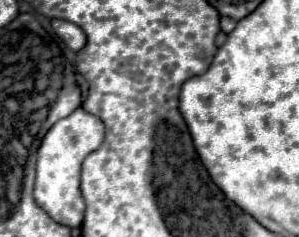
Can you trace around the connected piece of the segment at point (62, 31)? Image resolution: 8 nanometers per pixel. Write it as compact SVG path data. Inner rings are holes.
M52 19L52 29L56 31L56 35L72 49L72 51L80 51L84 45L86 45L86 33L70 23L70 21L64 21L64 19Z

